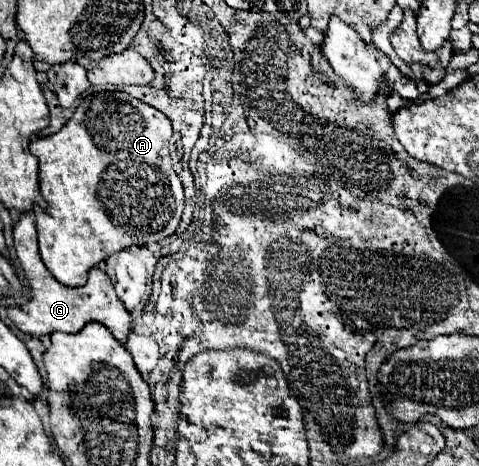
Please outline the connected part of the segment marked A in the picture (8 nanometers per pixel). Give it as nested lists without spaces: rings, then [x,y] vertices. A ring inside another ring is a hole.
[[[100,91],[100,93],[90,93],[86,95],[80,105],[76,107],[74,115],[68,119],[68,123],[54,135],[48,135],[48,137],[40,137],[40,139],[34,139],[30,143],[30,151],[38,157],[38,169],[40,169],[40,191],[42,191],[42,197],[44,201],[48,203],[46,209],[42,209],[40,205],[34,205],[34,215],[36,215],[36,227],[38,227],[38,241],[40,241],[40,255],[42,255],[42,261],[46,265],[46,269],[62,283],[62,285],[68,285],[68,287],[80,287],[86,283],[86,275],[88,275],[88,269],[96,267],[100,261],[108,259],[108,255],[112,253],[118,253],[126,247],[132,247],[132,245],[146,245],[146,243],[152,243],[152,241],[160,241],[168,235],[172,235],[172,229],[170,225],[172,223],[178,223],[174,225],[176,229],[180,227],[180,217],[182,217],[182,211],[184,211],[184,189],[182,189],[182,181],[178,179],[176,171],[172,169],[172,159],[168,157],[168,141],[170,141],[170,119],[166,119],[164,113],[160,113],[158,109],[142,103],[140,99],[134,99],[134,105],[130,103],[128,99],[128,93],[120,93],[120,91]],[[160,227],[168,227],[170,233],[164,233],[164,229]]]

